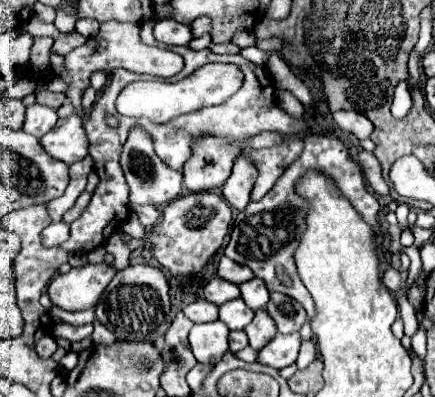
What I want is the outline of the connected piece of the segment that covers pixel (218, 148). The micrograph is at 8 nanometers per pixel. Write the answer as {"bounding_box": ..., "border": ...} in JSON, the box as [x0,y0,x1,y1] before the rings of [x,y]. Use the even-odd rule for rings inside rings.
{"bounding_box":[182,133,286,193],"border":[[[260,133],[254,135],[246,141],[242,139],[228,139],[228,137],[220,137],[220,135],[208,135],[208,137],[194,137],[192,139],[192,155],[190,159],[184,163],[182,173],[184,173],[184,185],[198,193],[198,191],[208,191],[208,189],[216,189],[222,187],[224,181],[230,177],[234,159],[244,151],[244,149],[266,149],[266,147],[274,147],[284,143],[286,137],[282,133]]]}

